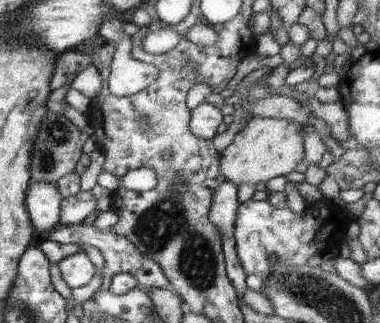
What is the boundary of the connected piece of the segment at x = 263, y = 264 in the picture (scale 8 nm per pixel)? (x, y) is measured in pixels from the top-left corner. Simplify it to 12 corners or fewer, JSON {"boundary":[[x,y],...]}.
{"boundary":[[327,199],[306,210],[240,203],[236,253],[261,292],[278,265],[338,252],[354,217]]}

